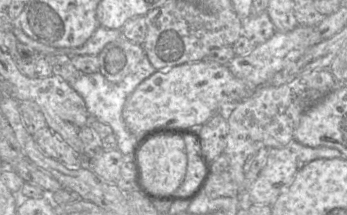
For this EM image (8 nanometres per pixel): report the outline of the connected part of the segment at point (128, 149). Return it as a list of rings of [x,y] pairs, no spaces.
[[[145,55],[137,66],[136,72],[126,77],[119,84],[110,83],[99,72],[93,74],[82,74],[74,82],[68,82],[71,87],[84,99],[91,119],[96,119],[102,123],[108,124],[115,133],[118,150],[125,156],[130,156],[131,159],[134,159],[143,140],[138,140],[136,136],[128,130],[123,119],[123,109],[126,100],[135,91],[137,86],[155,72],[156,69],[152,66],[148,57]]]

